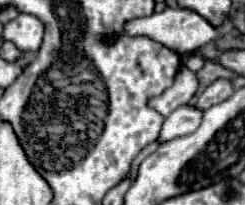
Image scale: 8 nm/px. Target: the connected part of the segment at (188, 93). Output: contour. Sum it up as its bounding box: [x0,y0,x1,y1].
[147,67,197,117]

